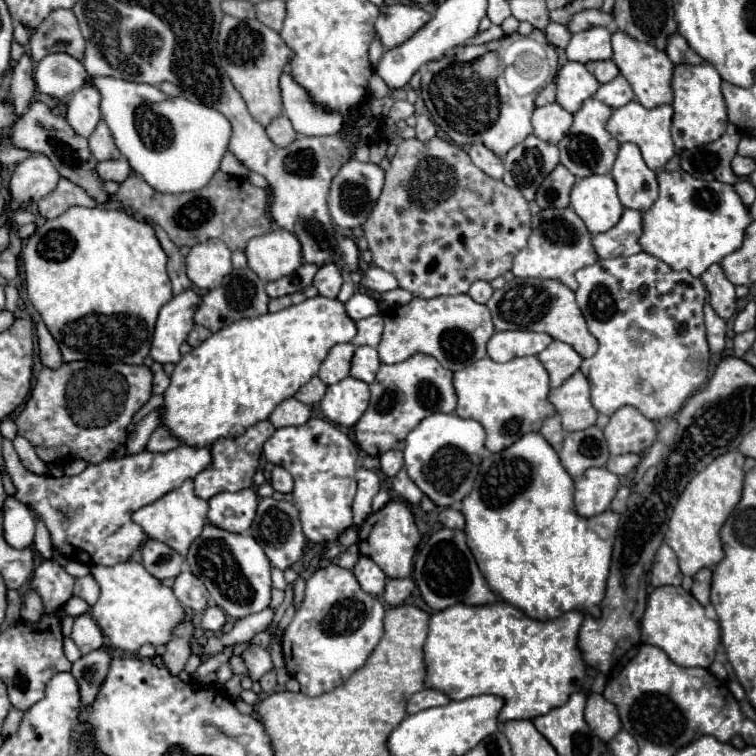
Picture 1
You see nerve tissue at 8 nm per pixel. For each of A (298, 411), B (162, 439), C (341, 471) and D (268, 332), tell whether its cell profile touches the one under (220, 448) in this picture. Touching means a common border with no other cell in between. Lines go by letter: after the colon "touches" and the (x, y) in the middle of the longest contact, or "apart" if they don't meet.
A: touches (271, 423)
B: apart
C: touches (265, 442)
D: touches (241, 434)

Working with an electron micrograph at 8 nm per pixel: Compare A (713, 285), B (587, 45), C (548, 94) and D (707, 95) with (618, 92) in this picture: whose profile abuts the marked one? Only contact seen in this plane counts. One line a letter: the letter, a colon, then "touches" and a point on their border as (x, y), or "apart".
A: apart
B: apart
C: apart
D: apart

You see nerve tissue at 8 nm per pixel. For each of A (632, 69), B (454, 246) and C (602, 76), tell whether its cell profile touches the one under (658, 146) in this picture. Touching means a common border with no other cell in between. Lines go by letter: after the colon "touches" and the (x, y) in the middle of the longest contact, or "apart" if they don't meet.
A: touches (650, 108)
B: apart
C: apart

